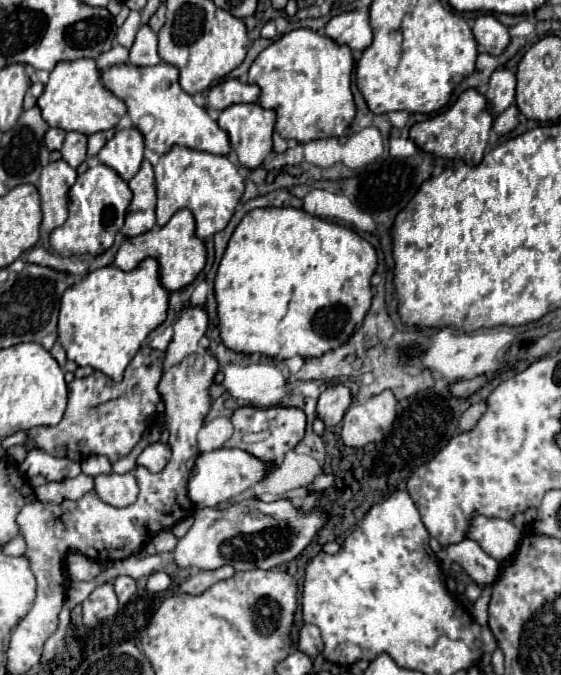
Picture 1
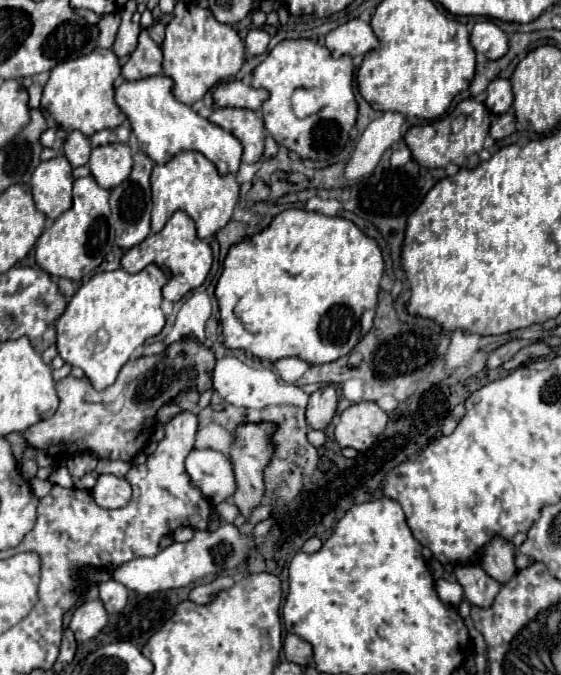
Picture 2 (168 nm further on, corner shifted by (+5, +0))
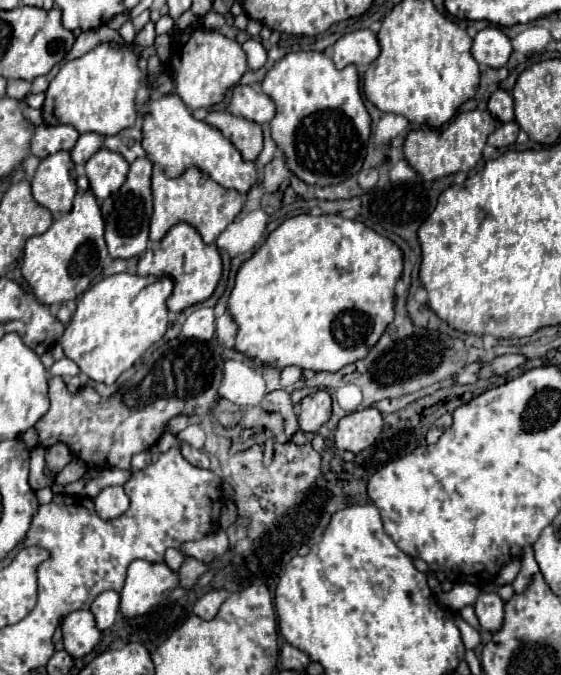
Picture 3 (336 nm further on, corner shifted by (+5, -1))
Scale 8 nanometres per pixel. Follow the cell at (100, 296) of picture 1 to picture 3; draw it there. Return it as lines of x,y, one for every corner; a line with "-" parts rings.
130,273
104,277
78,297
76,313
60,339
64,355
72,359
92,381
112,385
166,333
166,299
172,289
174,283
168,277
140,277

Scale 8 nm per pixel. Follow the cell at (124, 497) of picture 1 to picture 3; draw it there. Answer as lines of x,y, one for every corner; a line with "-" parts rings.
120,485
102,489
100,495
94,499
96,513
102,519
116,519
116,517
120,517
128,509
128,505
130,505
130,501
128,501
128,497
126,497
126,493
124,493
124,489

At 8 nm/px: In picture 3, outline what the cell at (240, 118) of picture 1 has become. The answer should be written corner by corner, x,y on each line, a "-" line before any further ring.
210,111
204,119
210,127
218,129
242,153
244,161
256,161
262,151
262,129
258,123
236,117
228,111

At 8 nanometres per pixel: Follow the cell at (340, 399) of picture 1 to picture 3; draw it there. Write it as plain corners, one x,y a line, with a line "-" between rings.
314,391
312,395
304,397
300,403
298,425
304,433
316,433
328,419
330,419
330,405
332,399
328,391

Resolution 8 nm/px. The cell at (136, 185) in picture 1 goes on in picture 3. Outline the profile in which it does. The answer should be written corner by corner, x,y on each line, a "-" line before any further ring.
146,157
136,159
130,165
128,179
120,187
120,191
114,193
112,197
104,199
100,205
100,211
104,217
104,227
106,227
104,239
106,239
108,253
112,259
132,259
132,257
142,255
148,247
148,225
150,225
150,215
152,215
150,171
152,171
152,163

